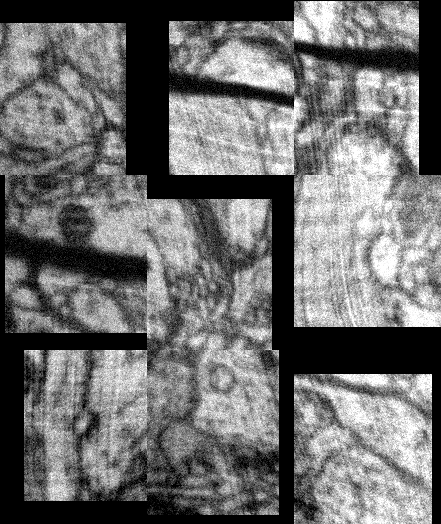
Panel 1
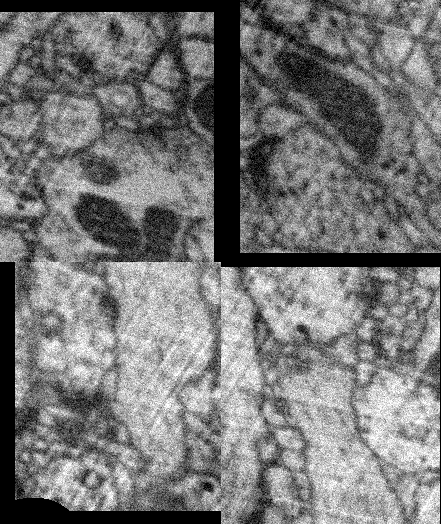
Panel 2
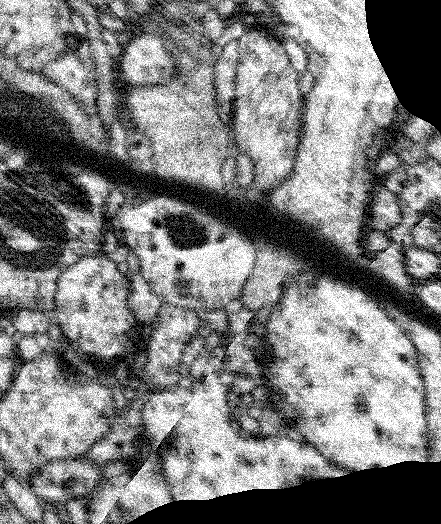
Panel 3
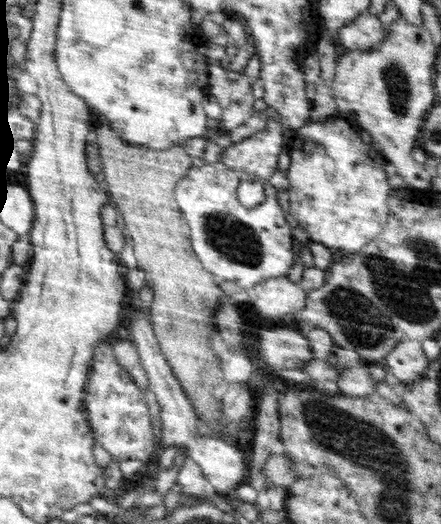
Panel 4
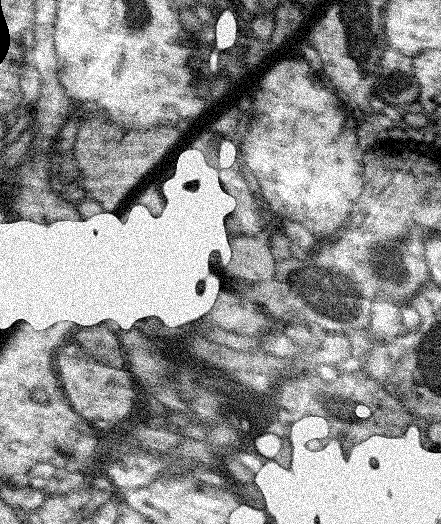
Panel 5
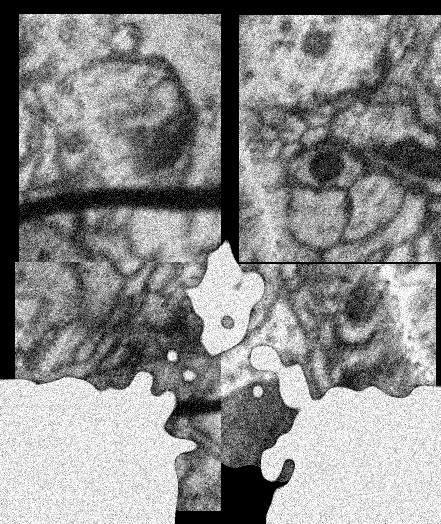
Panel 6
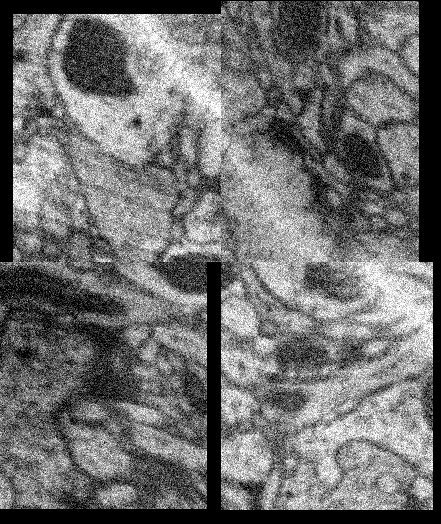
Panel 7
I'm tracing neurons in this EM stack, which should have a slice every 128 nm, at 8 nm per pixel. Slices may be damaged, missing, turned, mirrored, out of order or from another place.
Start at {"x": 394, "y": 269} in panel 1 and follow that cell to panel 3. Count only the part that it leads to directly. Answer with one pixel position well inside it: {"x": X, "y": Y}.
{"x": 142, "y": 61}

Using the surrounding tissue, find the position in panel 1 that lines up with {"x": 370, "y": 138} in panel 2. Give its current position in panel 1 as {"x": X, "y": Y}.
{"x": 415, "y": 473}

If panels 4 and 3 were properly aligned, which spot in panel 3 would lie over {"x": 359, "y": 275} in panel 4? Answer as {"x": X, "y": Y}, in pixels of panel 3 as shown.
{"x": 68, "y": 218}

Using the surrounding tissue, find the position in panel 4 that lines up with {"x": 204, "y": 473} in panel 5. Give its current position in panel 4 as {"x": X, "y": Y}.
{"x": 201, "y": 506}

